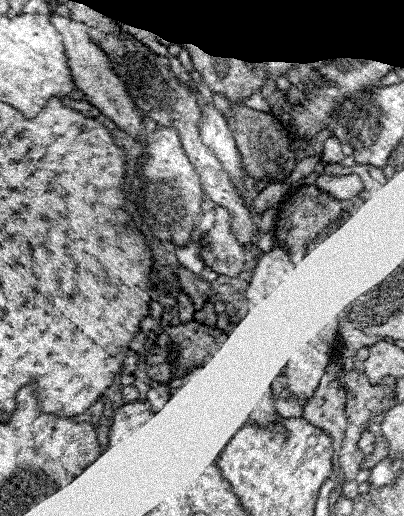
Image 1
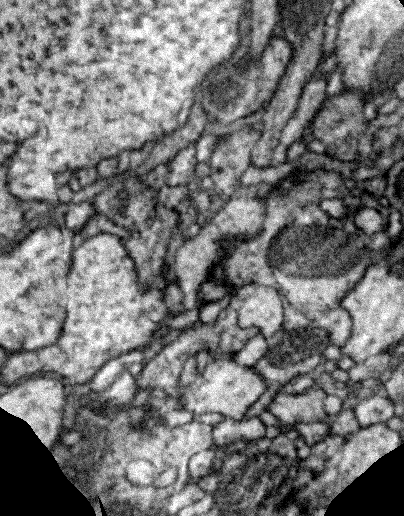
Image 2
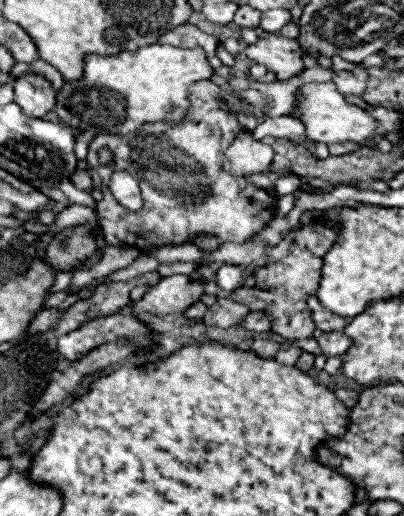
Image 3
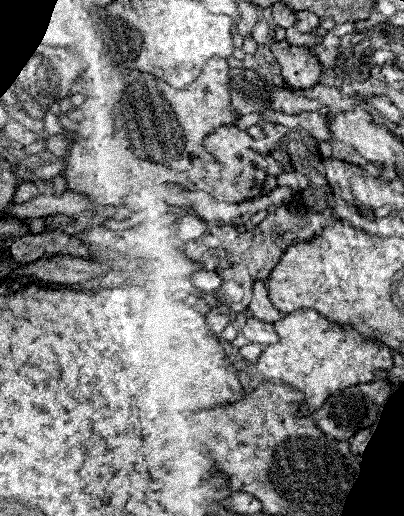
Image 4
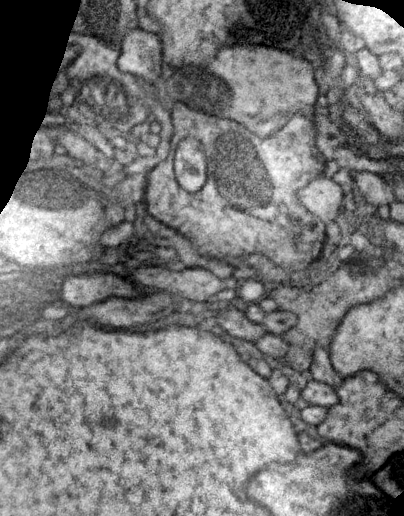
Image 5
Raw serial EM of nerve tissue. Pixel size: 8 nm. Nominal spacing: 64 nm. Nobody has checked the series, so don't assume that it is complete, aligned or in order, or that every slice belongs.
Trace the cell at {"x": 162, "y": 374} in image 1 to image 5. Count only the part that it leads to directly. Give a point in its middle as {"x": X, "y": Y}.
{"x": 320, "y": 310}

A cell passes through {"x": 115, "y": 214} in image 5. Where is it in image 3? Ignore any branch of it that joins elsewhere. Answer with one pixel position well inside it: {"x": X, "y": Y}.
{"x": 61, "y": 282}

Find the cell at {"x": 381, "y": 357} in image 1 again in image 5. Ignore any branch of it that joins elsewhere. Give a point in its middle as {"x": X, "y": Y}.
{"x": 322, "y": 197}

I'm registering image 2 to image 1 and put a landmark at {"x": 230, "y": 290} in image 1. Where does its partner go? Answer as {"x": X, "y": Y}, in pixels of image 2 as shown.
{"x": 208, "y": 196}

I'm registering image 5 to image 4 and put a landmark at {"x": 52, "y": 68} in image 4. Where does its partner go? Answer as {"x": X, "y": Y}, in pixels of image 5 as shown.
{"x": 131, "y": 95}

